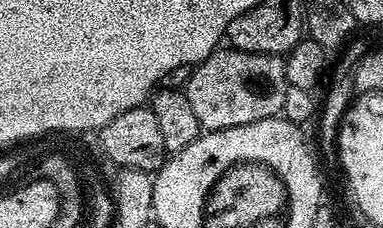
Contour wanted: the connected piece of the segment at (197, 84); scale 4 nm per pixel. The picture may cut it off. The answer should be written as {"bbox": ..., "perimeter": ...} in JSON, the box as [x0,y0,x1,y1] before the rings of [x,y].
{"bbox":[183,49,289,132],"perimeter":[[[218,49],[196,64],[188,75],[183,90],[195,117],[199,117],[202,132],[251,125],[251,121],[280,116],[284,109],[289,82],[285,59],[280,55]]]}

